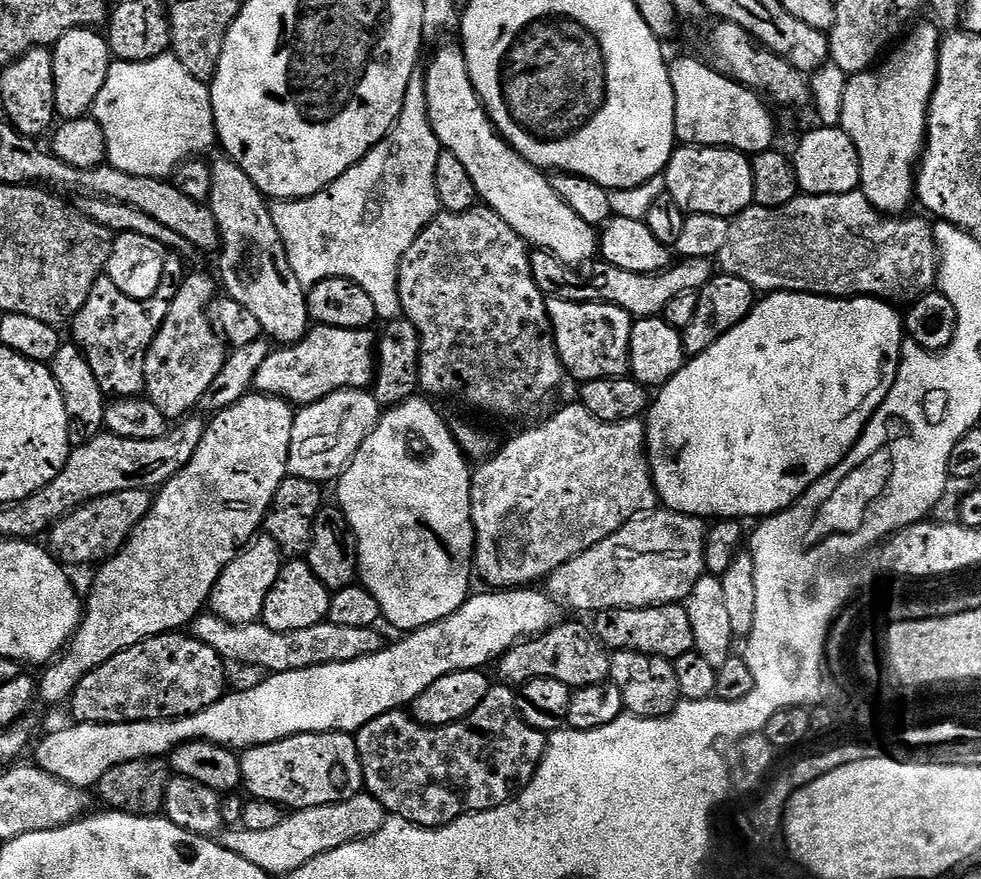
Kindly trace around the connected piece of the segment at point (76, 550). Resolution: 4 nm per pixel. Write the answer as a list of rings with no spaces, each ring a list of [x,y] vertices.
[[[119,492],[92,500],[59,520],[50,533],[50,548],[61,561],[69,560],[72,564],[88,564],[91,560],[103,562],[111,560],[117,552],[124,549],[130,537],[143,525],[153,508],[153,501],[148,501],[149,493]]]

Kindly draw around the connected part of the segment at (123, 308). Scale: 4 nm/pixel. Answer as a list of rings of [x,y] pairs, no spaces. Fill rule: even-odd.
[[[100,282],[97,283],[96,287],[93,288],[92,294],[90,298],[88,299],[88,302],[86,306],[84,307],[83,311],[79,313],[79,315],[76,316],[76,319],[72,322],[70,326],[70,331],[72,331],[71,339],[75,341],[77,345],[82,349],[85,356],[88,357],[88,361],[90,362],[90,366],[94,370],[94,374],[98,379],[100,380],[100,383],[104,385],[105,389],[109,393],[115,394],[117,397],[120,398],[136,398],[141,395],[140,392],[144,388],[144,359],[148,356],[148,343],[151,342],[152,339],[156,336],[156,331],[159,330],[160,327],[164,324],[164,319],[169,319],[170,316],[170,308],[167,308],[166,305],[163,304],[163,299],[157,298],[154,300],[135,300],[134,298],[130,298],[126,294],[122,292],[118,288],[118,286],[112,284],[111,282]]]

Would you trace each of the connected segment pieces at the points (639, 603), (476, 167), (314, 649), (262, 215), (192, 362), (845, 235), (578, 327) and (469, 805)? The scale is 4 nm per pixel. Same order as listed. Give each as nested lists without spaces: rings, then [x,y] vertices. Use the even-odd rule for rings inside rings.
[[[657,510],[637,518],[615,536],[553,572],[546,581],[546,591],[561,605],[569,604],[591,614],[619,608],[659,608],[662,604],[687,601],[692,594],[696,567],[706,556],[696,524],[697,517],[671,510]]]
[[[463,47],[444,48],[437,54],[428,70],[426,95],[428,113],[432,118],[432,128],[435,129],[436,136],[441,145],[452,152],[454,158],[462,162],[462,166],[468,168],[468,173],[476,186],[476,193],[487,208],[494,210],[494,214],[498,214],[504,222],[509,223],[510,227],[533,249],[552,252],[562,262],[573,266],[584,266],[580,264],[598,256],[601,251],[601,237],[597,229],[592,228],[590,222],[584,222],[574,210],[570,210],[570,206],[566,206],[566,202],[562,202],[562,198],[558,196],[558,190],[554,190],[551,179],[541,169],[534,167],[526,157],[516,152],[512,144],[496,128],[488,109],[480,99],[479,92],[476,91],[471,70],[468,68],[468,57]]]
[[[201,614],[190,625],[191,635],[214,646],[225,661],[237,660],[252,668],[261,668],[264,674],[306,670],[310,666],[326,666],[334,662],[354,662],[370,655],[376,655],[386,648],[386,641],[376,628],[342,626],[335,622],[325,622],[312,626],[310,630],[279,632],[266,622],[254,624],[231,624],[215,614]]]
[[[223,159],[212,164],[212,173],[216,178],[216,191],[210,207],[223,228],[225,247],[228,246],[228,252],[236,263],[236,280],[240,283],[241,292],[238,299],[241,304],[248,307],[250,314],[254,314],[261,320],[265,329],[270,330],[280,339],[281,345],[296,344],[308,335],[314,324],[312,311],[308,308],[309,289],[294,270],[288,253],[288,244],[278,230],[269,197],[260,192],[258,186],[254,186],[250,174],[246,174],[246,170],[242,170],[242,166],[238,166],[235,160]]]
[[[196,272],[180,288],[180,305],[174,308],[176,325],[172,337],[160,356],[160,397],[161,410],[170,418],[184,418],[200,399],[207,397],[217,387],[218,377],[225,371],[230,348],[225,337],[208,321],[204,307],[212,300],[212,280]],[[213,326],[213,329],[212,329]],[[217,375],[217,378],[216,378]]]
[[[860,190],[829,196],[801,194],[786,202],[786,206],[753,206],[735,217],[730,226],[730,242],[722,246],[718,264],[727,275],[750,282],[760,294],[805,292],[815,296],[875,296],[877,300],[889,302],[915,302],[937,287],[942,253],[936,242],[935,227],[911,216],[897,218],[877,212]]]
[[[548,300],[556,349],[567,375],[576,382],[598,378],[624,378],[632,366],[632,326],[634,318],[616,304],[583,304],[569,300]]]
[[[503,686],[493,687],[491,696],[485,704],[482,705],[474,714],[470,714],[465,720],[459,720],[453,724],[447,724],[441,728],[431,728],[428,724],[421,722],[415,715],[407,716],[407,711],[397,710],[382,714],[382,718],[374,718],[374,722],[370,722],[358,733],[359,743],[362,745],[362,755],[364,757],[364,766],[366,769],[366,788],[375,800],[381,800],[385,809],[393,817],[399,818],[401,821],[417,824],[419,828],[446,828],[450,824],[462,819],[466,814],[473,812],[489,812],[491,808],[500,808],[504,804],[510,804],[525,788],[531,785],[536,778],[536,773],[543,764],[546,753],[550,748],[550,740],[545,733],[540,732],[534,726],[530,726],[524,721],[524,714],[521,705],[518,703],[516,696],[511,687]]]

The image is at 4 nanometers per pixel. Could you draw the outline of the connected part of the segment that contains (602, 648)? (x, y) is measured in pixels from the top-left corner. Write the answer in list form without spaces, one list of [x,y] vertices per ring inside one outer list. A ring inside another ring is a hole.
[[[564,622],[551,632],[529,639],[527,642],[522,642],[512,651],[505,652],[499,661],[498,667],[500,667],[501,674],[509,680],[505,681],[512,686],[523,686],[538,678],[554,678],[558,682],[566,682],[566,686],[570,686],[573,690],[579,690],[589,688],[595,684],[605,683],[613,675],[614,660],[600,635],[589,625],[587,628],[584,624],[567,624],[567,622]]]

